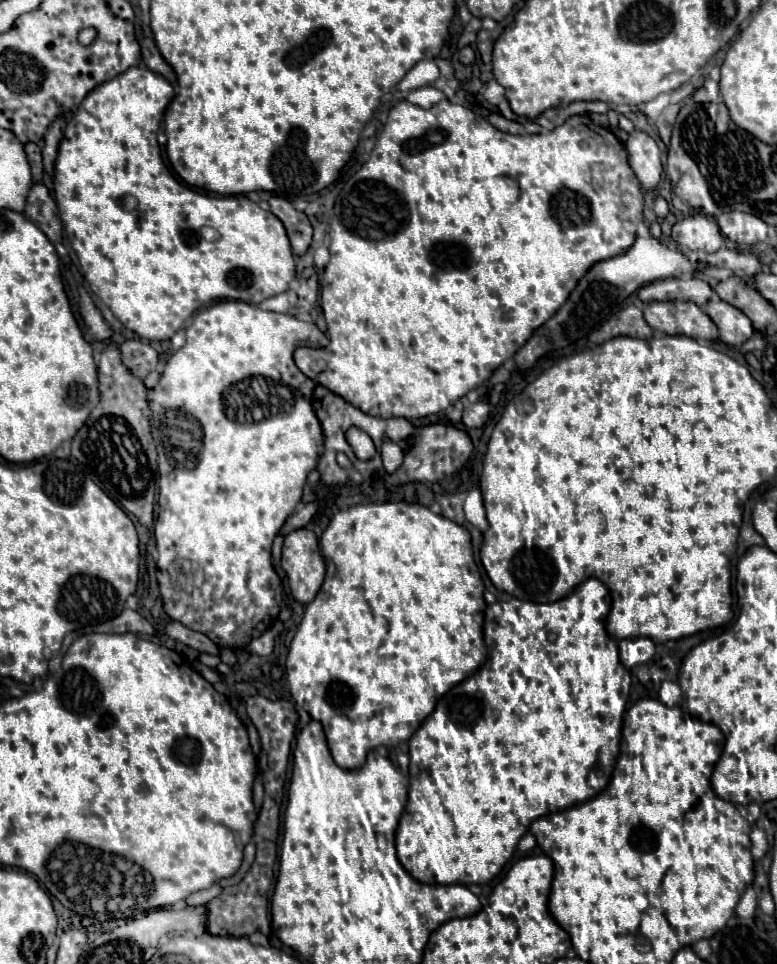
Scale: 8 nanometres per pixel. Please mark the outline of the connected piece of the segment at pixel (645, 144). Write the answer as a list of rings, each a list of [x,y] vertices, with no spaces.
[[[632,131],[624,147],[628,151],[628,163],[640,181],[642,193],[654,191],[662,177],[662,151],[656,141],[644,131]]]

